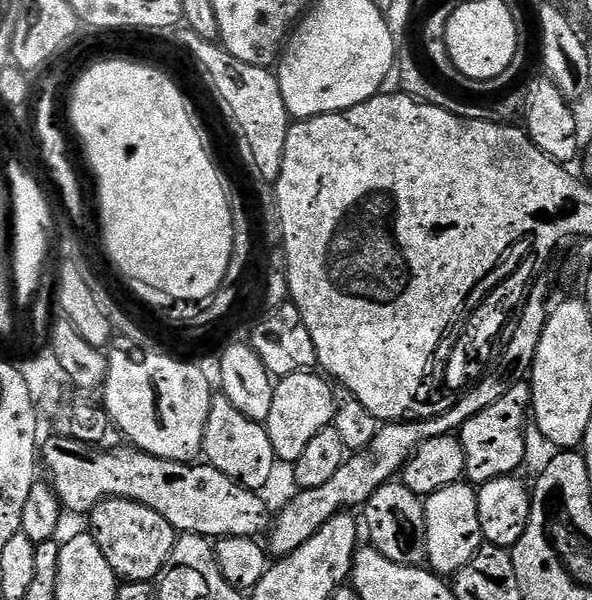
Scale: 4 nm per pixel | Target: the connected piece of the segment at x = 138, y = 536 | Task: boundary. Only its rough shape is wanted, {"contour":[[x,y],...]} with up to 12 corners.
{"contour":[[105,498],[89,534],[119,580],[166,570],[176,532],[156,509]]}

